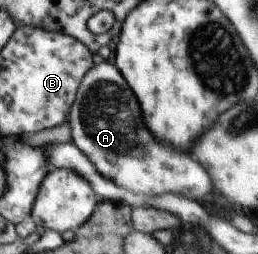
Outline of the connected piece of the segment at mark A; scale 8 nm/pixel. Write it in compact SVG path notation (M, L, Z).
M108 61L94 64L82 78L68 116L72 141L89 157L103 177L115 182L122 189L148 195L173 193L188 199L199 198L199 200L207 196L213 190L208 172L191 154L159 144L142 122L141 116L142 110L138 98L134 92L131 92L131 87L119 72L116 64Z

